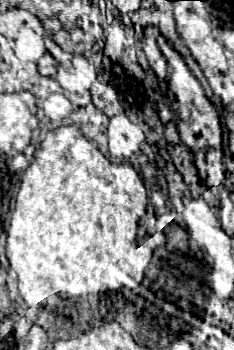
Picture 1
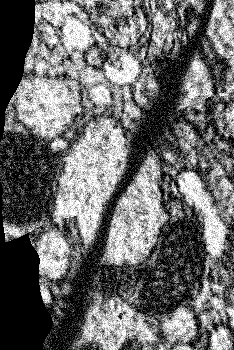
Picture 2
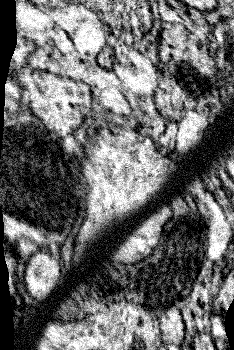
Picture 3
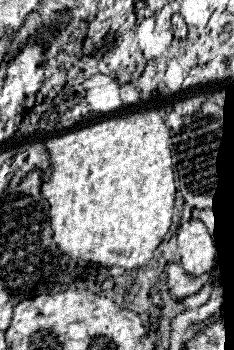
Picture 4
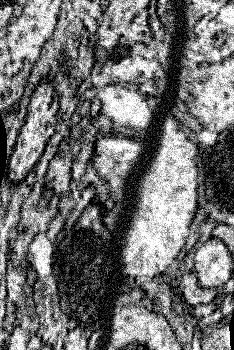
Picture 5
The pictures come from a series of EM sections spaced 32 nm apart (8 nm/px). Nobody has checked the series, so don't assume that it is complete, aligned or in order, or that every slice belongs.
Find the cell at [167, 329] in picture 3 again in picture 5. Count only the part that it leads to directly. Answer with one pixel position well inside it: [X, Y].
[75, 344]

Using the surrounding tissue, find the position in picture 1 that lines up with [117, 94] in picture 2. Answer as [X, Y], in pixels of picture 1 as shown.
[75, 102]

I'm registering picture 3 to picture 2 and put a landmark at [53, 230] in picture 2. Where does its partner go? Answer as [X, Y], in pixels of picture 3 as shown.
[44, 252]

